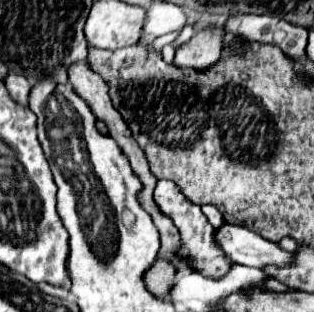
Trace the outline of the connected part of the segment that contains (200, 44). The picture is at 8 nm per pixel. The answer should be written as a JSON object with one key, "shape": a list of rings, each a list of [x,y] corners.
{"shape":[[[206,27],[198,31],[188,43],[176,49],[174,63],[182,67],[194,67],[194,69],[206,69],[214,65],[216,57],[222,55],[224,37],[226,31],[222,27]]]}

